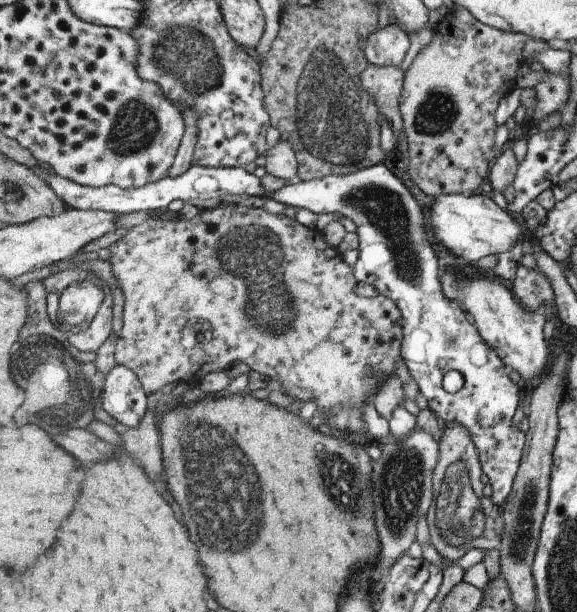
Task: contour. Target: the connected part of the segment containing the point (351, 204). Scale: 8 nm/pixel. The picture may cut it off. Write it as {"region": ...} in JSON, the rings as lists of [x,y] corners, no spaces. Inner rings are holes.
{"region":[[[385,164],[363,168],[347,176],[329,176],[313,182],[291,182],[289,186],[267,192],[261,178],[249,174],[245,168],[205,168],[193,166],[183,176],[167,176],[161,182],[147,184],[145,188],[89,188],[63,176],[49,176],[47,170],[33,168],[39,176],[49,180],[51,188],[65,200],[69,208],[77,210],[107,210],[115,214],[131,214],[141,210],[163,210],[173,200],[195,204],[197,200],[221,200],[225,194],[259,196],[281,202],[293,208],[307,208],[315,214],[335,212],[349,218],[355,224],[359,238],[359,256],[353,264],[355,280],[373,286],[379,296],[393,300],[403,316],[403,344],[401,360],[407,366],[411,378],[417,382],[419,392],[427,398],[427,410],[445,424],[461,424],[471,434],[471,440],[479,452],[479,464],[491,484],[491,502],[503,506],[507,500],[517,468],[521,464],[521,452],[525,446],[525,434],[511,426],[513,412],[517,408],[517,386],[509,380],[509,370],[501,358],[483,342],[475,324],[467,322],[467,312],[453,300],[441,294],[441,280],[437,278],[437,258],[431,250],[431,242],[423,228],[423,212],[413,200],[409,190],[401,184],[397,174]],[[457,370],[465,378],[465,386],[455,394],[443,390],[443,374]]]}

